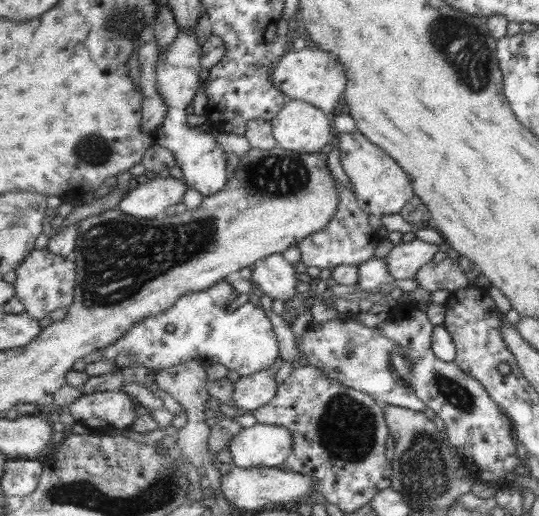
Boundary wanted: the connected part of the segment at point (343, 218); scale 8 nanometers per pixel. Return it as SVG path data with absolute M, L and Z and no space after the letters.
M336 182L338 191L338 210L329 224L319 232L306 236L300 243L296 244L300 252L300 261L304 267L316 267L318 269L329 269L341 265L358 266L370 261L376 246L381 241L378 231L372 229L368 224L368 215L358 207L356 195L349 191L339 182Z

